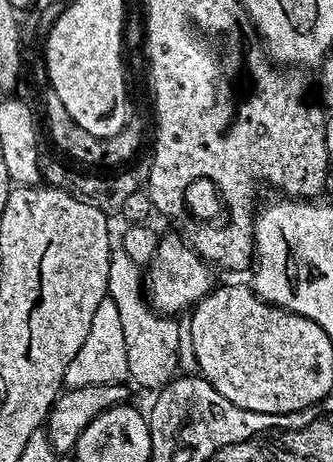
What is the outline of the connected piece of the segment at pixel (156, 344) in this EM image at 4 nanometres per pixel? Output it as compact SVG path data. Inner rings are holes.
M119 247L115 248L111 255L110 270L107 273L107 289L107 296L117 306L123 340L126 342L126 357L131 382L134 381L138 386L150 391L159 390L171 382L179 370L178 333L181 328L179 322L152 310L144 290L143 270L135 265L134 261L131 261L125 251Z

